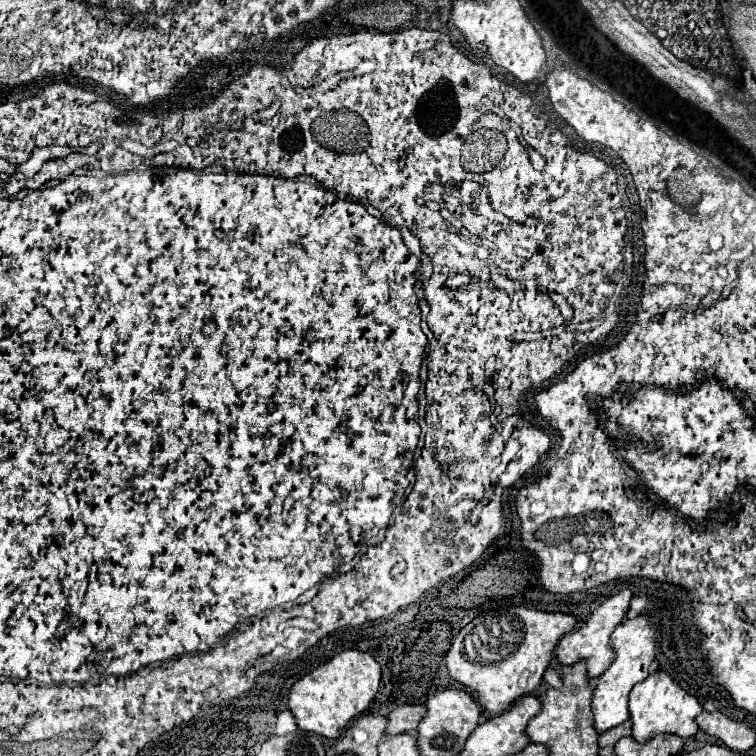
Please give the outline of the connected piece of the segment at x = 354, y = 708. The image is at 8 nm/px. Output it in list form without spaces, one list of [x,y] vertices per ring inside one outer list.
[[[344,650],[330,662],[322,664],[314,672],[300,678],[288,696],[288,708],[296,718],[296,724],[304,732],[312,732],[324,738],[340,738],[346,724],[360,716],[374,700],[380,686],[380,664],[360,650]]]

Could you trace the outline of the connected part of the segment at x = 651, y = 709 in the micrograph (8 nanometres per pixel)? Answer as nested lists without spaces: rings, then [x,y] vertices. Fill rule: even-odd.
[[[654,672],[644,682],[636,684],[628,698],[628,710],[632,720],[632,738],[636,742],[648,742],[656,734],[676,734],[688,738],[698,732],[694,718],[702,712],[700,702],[686,694],[666,672]]]

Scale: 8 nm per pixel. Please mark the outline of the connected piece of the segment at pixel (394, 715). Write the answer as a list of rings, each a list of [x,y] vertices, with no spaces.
[[[402,704],[398,708],[394,708],[388,714],[388,726],[386,726],[386,734],[396,736],[396,734],[404,734],[416,728],[416,724],[424,718],[424,706],[418,704]]]

